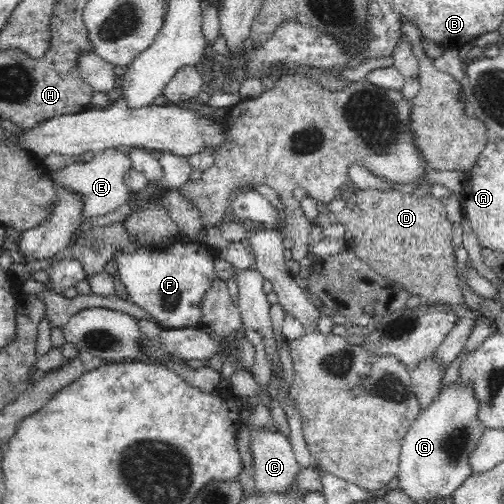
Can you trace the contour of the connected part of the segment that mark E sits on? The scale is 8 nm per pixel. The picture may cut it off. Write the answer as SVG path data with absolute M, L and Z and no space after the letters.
M108 149L96 153L90 162L72 162L58 169L47 167L46 171L48 171L50 181L54 185L54 202L50 202L46 206L46 219L44 221L47 221L55 211L59 203L57 190L62 187L82 199L82 218L80 218L82 222L80 224L87 218L92 218L92 216L104 216L104 214L114 212L128 199L129 188L125 185L124 172L131 167L128 152L119 149Z

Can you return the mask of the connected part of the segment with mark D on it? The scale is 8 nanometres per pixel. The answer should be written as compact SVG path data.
M356 189L347 199L344 209L335 215L339 223L346 227L343 242L347 250L352 251L380 276L400 283L408 296L418 296L420 303L453 308L456 313L456 322L466 311L470 310L464 301L455 269L456 259L452 252L454 223L447 217L447 210L441 199L431 196L414 197L411 193L401 194L394 190Z

